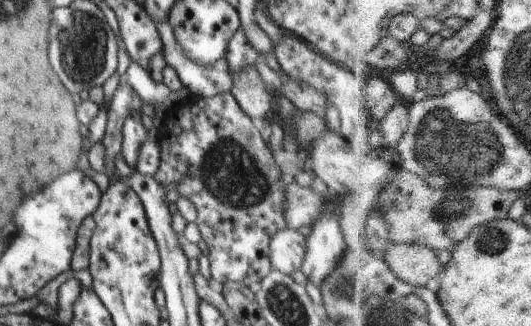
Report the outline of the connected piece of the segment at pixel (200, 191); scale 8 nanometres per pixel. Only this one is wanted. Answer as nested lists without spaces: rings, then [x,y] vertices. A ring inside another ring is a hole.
[[[191,93],[185,102],[179,101],[173,104],[164,112],[163,123],[157,127],[157,137],[160,141],[161,161],[159,169],[154,174],[155,180],[165,186],[167,189],[177,190],[177,194],[188,198],[197,209],[197,224],[200,230],[203,242],[207,244],[209,266],[211,269],[211,278],[217,280],[219,284],[225,284],[227,281],[239,282],[243,286],[251,288],[251,284],[259,284],[267,274],[273,271],[271,260],[269,260],[269,242],[274,234],[286,227],[285,218],[283,218],[283,202],[285,202],[286,185],[283,182],[281,166],[275,162],[271,150],[265,144],[261,133],[259,132],[260,124],[257,124],[249,118],[241,106],[237,104],[235,97],[229,93],[216,94],[214,97],[202,97],[198,94]]]

